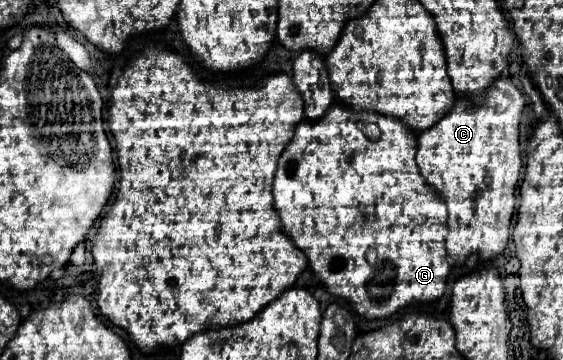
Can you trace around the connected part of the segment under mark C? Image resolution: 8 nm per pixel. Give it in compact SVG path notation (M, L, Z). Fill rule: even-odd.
M500 76L500 80L488 88L482 106L472 106L472 100L460 96L438 124L418 134L416 162L424 182L446 200L446 252L458 266L472 254L478 254L480 260L494 260L508 246L522 170L518 140L522 108L522 92L508 76Z

